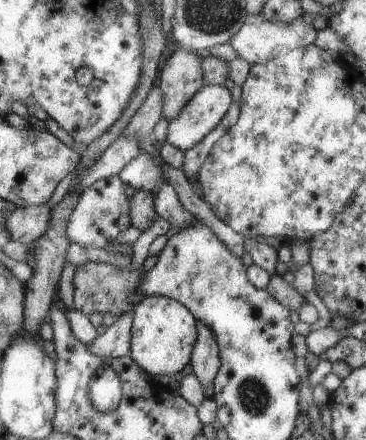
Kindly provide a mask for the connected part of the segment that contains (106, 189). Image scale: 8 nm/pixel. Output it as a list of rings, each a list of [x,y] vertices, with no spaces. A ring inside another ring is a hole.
[[[111,176],[92,183],[80,193],[79,201],[69,218],[66,232],[73,244],[104,248],[112,243],[121,231],[133,224],[130,217],[130,199],[125,194],[125,183],[118,176]]]

